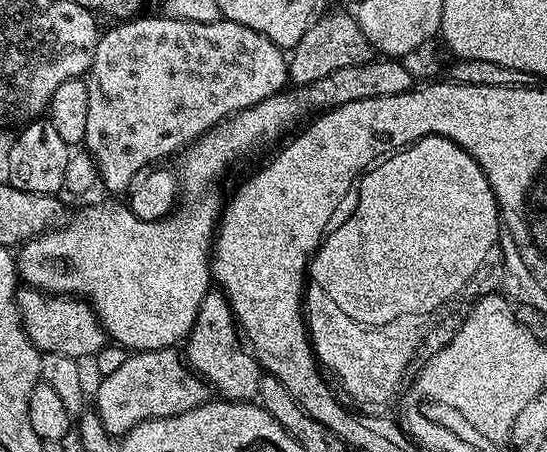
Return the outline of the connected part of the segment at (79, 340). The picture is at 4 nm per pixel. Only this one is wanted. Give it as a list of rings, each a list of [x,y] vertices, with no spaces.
[[[20,286],[16,290],[16,305],[30,342],[34,342],[41,353],[92,358],[106,343],[105,330],[86,300],[75,296],[53,296],[51,292],[39,292],[36,288]]]

